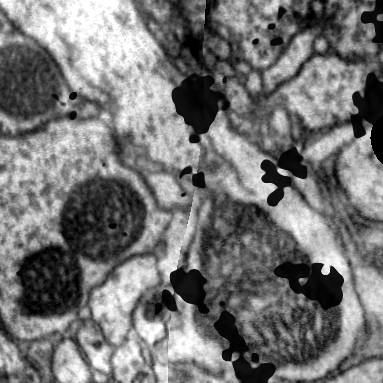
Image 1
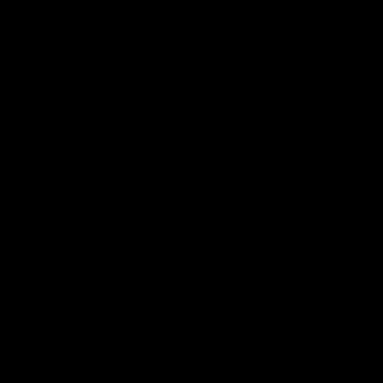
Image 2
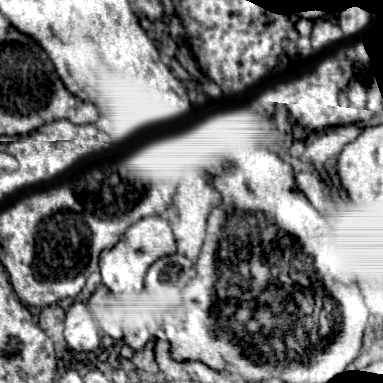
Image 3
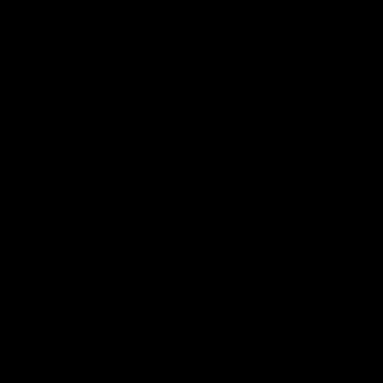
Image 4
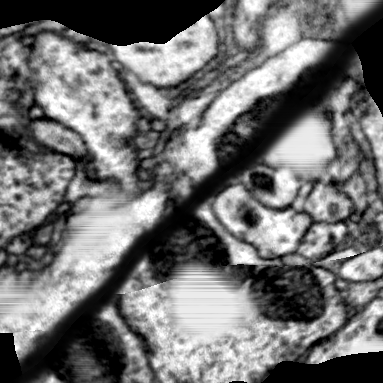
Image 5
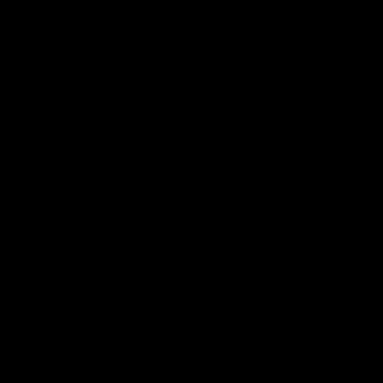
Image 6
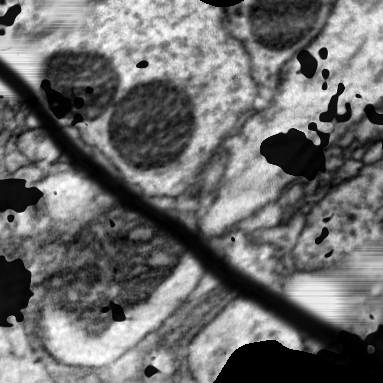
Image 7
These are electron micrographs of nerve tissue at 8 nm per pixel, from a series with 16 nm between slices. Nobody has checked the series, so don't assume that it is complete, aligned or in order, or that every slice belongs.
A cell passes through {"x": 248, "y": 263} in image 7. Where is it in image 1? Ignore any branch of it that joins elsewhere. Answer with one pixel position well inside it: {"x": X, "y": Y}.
{"x": 323, "y": 94}

